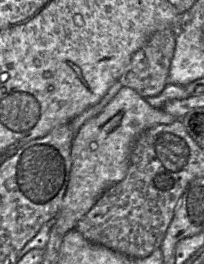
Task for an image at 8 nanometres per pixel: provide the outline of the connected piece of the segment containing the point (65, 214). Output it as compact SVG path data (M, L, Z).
M123 86L102 112L89 119L73 139L69 183L53 227L62 236L73 230L99 197L126 177L130 156L139 135L153 126L171 124L176 119L163 109L151 106L132 88Z

